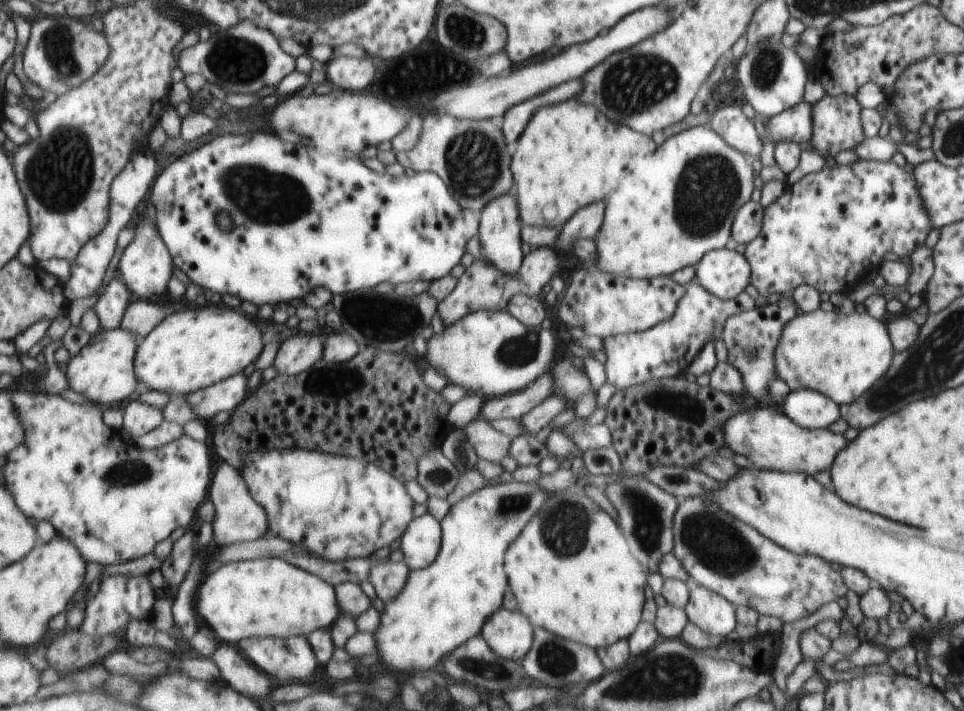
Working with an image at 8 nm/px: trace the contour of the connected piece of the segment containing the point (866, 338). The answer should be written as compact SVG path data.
M816 309L797 314L787 322L776 350L776 374L789 387L819 391L838 405L857 401L864 393L874 387L890 369L895 352L891 345L886 326L866 313L843 314L843 312L823 312Z

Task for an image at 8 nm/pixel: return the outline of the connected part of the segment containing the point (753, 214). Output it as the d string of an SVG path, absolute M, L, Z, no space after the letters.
M759 202L743 204L735 214L731 230L731 244L747 245L760 232L762 224L762 207Z

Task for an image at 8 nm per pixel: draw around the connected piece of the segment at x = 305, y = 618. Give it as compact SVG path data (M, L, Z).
M276 557L223 565L205 578L198 598L198 614L207 620L221 642L229 644L254 637L308 638L316 631L333 627L343 614L338 592L329 582Z

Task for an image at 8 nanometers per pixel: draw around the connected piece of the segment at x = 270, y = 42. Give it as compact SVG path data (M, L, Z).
M243 21L229 31L210 30L194 46L182 50L178 67L186 74L198 74L208 83L221 84L226 94L255 94L266 86L281 84L291 72L295 72L297 60L289 56L271 30L257 22Z

